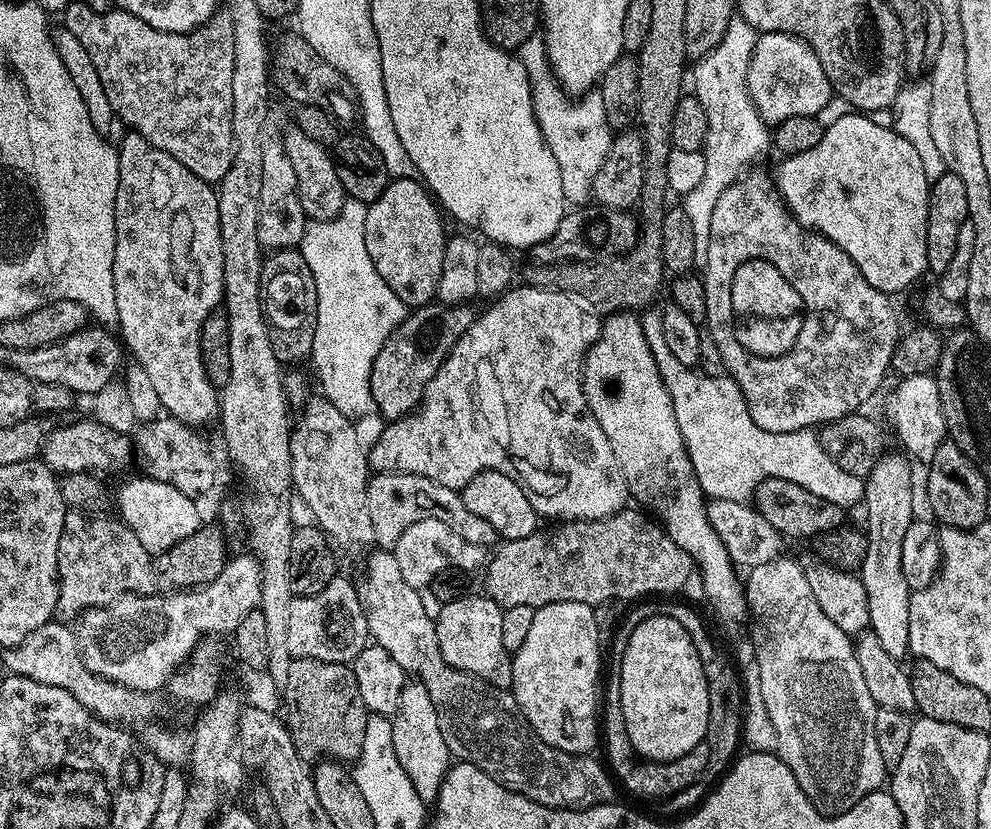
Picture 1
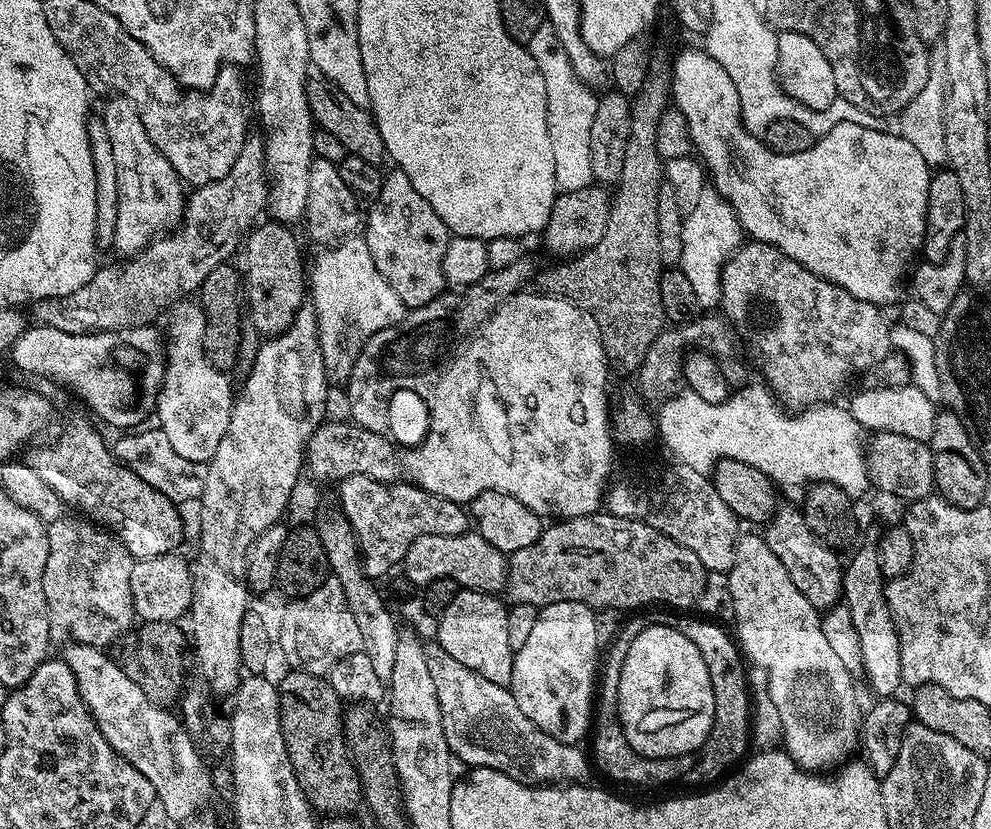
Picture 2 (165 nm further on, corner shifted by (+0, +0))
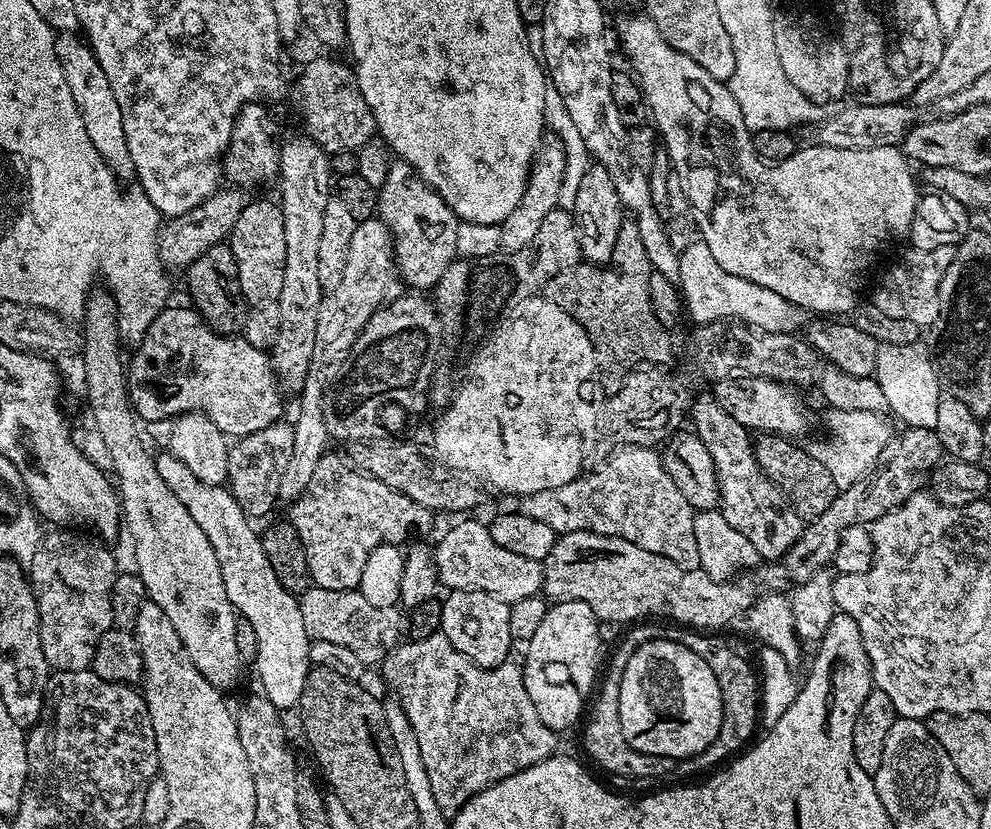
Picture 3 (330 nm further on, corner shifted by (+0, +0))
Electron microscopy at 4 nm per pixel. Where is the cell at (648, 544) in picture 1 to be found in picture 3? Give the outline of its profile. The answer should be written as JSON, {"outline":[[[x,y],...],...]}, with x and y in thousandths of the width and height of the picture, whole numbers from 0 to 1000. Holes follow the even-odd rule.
{"outline":[[[912,514],[901,520],[878,568],[857,589],[847,590],[838,612],[812,636],[805,654],[792,671],[782,678],[768,679],[758,692],[747,692],[740,700],[721,700],[708,688],[689,685],[684,678],[648,663],[648,659],[640,659],[640,654],[627,647],[598,642],[562,645],[559,659],[555,659],[555,668],[547,677],[548,718],[557,726],[591,726],[591,731],[599,736],[602,749],[615,748],[634,755],[651,745],[673,745],[682,748],[678,750],[683,754],[703,760],[727,760],[723,758],[747,742],[748,747],[762,730],[769,714],[767,704],[772,715],[790,715],[832,689],[843,677],[846,654],[850,654],[850,644],[854,644],[858,634],[878,634],[890,625],[890,620],[906,615],[906,610],[939,580],[940,569],[953,549],[947,524],[939,516]]]}

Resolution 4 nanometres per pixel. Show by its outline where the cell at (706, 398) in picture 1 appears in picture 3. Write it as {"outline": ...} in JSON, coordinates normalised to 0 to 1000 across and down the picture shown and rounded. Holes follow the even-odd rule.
{"outline":[[[836,492],[832,496],[831,516],[836,520],[836,532],[818,542],[819,550],[842,572],[845,590],[857,589],[861,581],[867,579],[884,559],[886,548],[890,548],[890,538],[900,526],[901,513],[898,514],[887,497],[878,495],[846,495]]]}

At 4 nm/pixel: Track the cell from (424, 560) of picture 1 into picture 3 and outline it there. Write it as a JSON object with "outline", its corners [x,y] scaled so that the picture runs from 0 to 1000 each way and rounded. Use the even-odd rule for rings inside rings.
{"outline":[[[468,625],[465,632],[460,632],[444,651],[444,657],[439,657],[440,690],[444,695],[444,704],[452,712],[482,712],[503,721],[507,726],[518,729],[527,726],[527,721],[535,721],[542,718],[549,708],[549,686],[546,677],[527,673],[527,668],[518,668],[517,665],[503,659],[498,649],[492,643],[492,632],[483,632],[480,627]]]}

